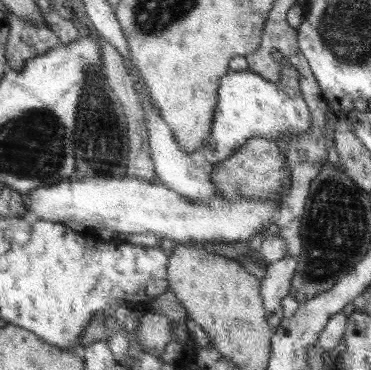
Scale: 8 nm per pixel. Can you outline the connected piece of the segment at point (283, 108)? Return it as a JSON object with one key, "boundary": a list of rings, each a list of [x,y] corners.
{"boundary":[[[228,71],[221,79],[217,90],[217,104],[214,110],[212,130],[197,155],[207,168],[232,156],[251,138],[292,138],[312,126],[312,117],[300,90],[299,80],[294,80],[294,92],[284,90],[280,82],[268,81],[260,74],[249,71]]]}

